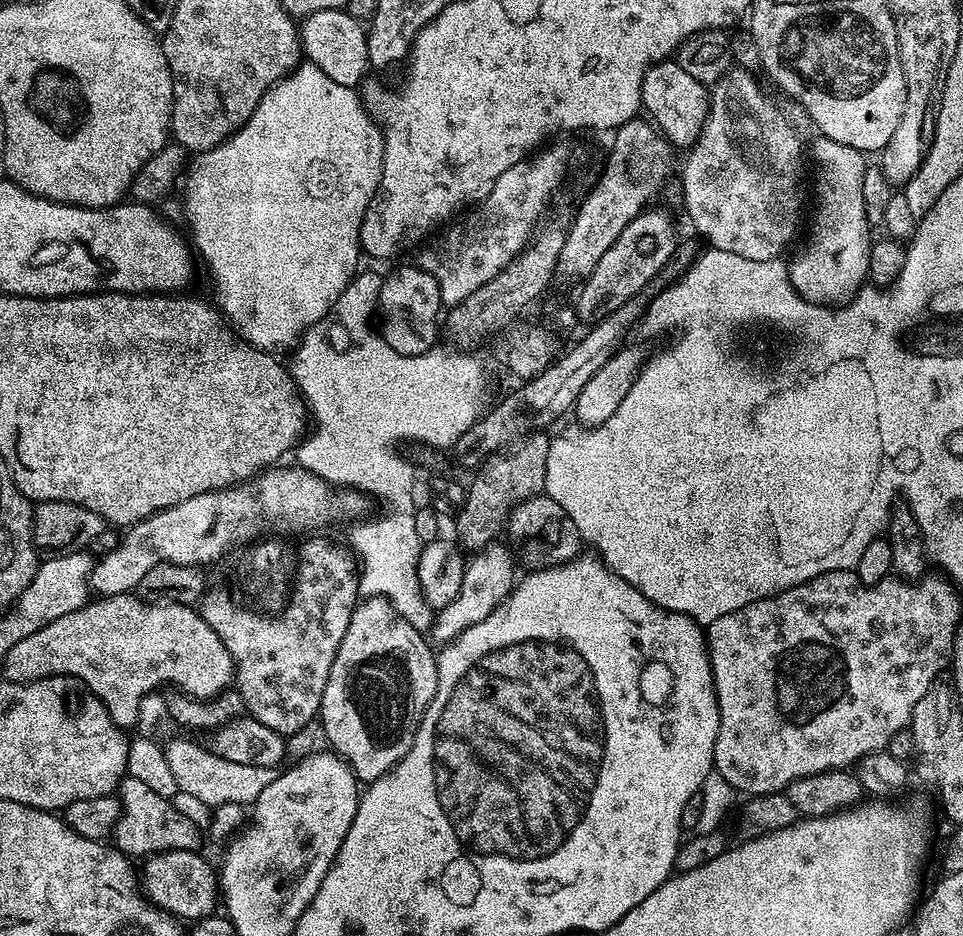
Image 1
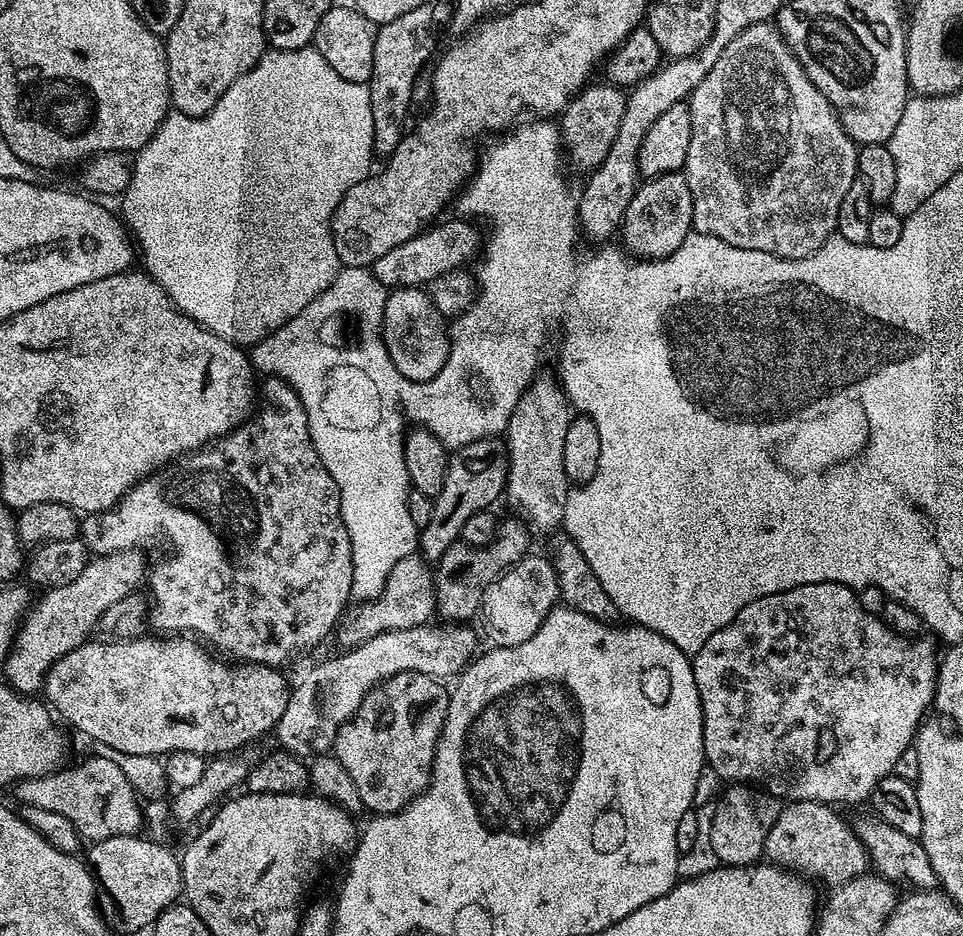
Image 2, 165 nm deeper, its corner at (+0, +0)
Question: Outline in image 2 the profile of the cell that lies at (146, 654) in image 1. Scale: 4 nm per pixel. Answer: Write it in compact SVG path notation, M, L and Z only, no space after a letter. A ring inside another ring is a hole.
M145 634L138 640L96 639L85 640L50 666L44 676L42 696L61 721L64 719L73 729L124 754L159 758L176 751L232 754L243 744L267 732L269 735L282 718L282 710L286 710L290 680L288 684L287 678L280 673L283 671L271 664L241 663L237 666L223 659L212 660L213 653L199 639L184 634L172 634L167 638Z

